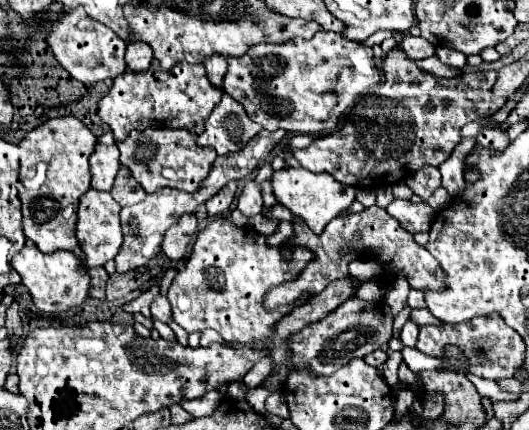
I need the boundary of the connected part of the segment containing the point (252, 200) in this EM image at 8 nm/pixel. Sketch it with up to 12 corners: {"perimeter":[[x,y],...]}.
{"perimeter":[[249,181],[239,195],[237,209],[245,217],[263,211],[261,185]]}

